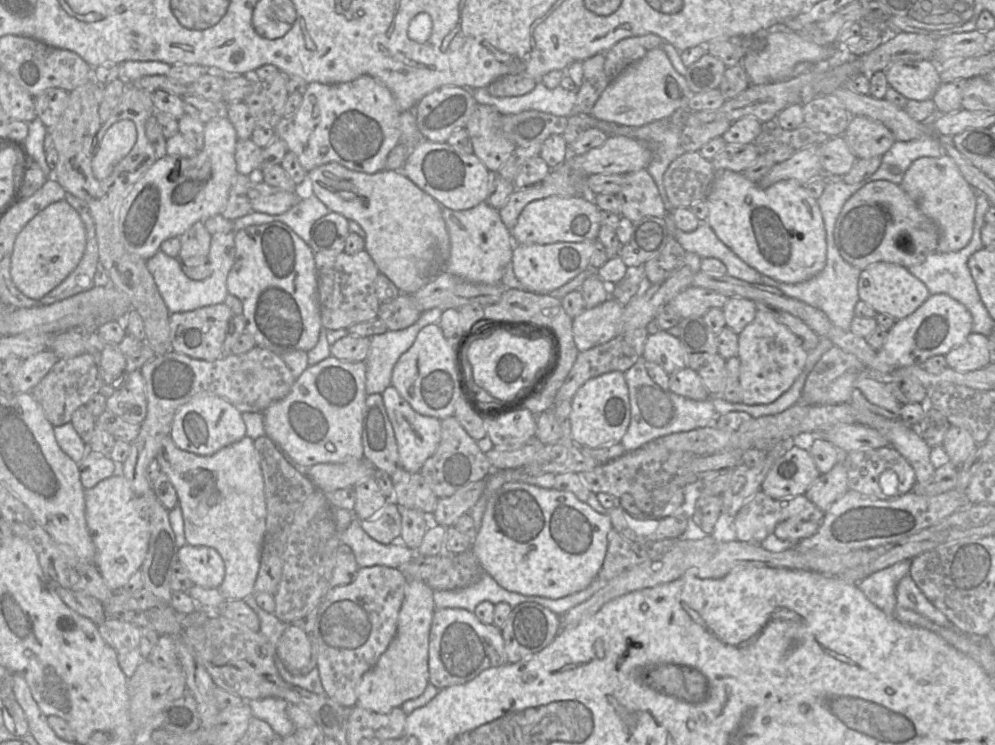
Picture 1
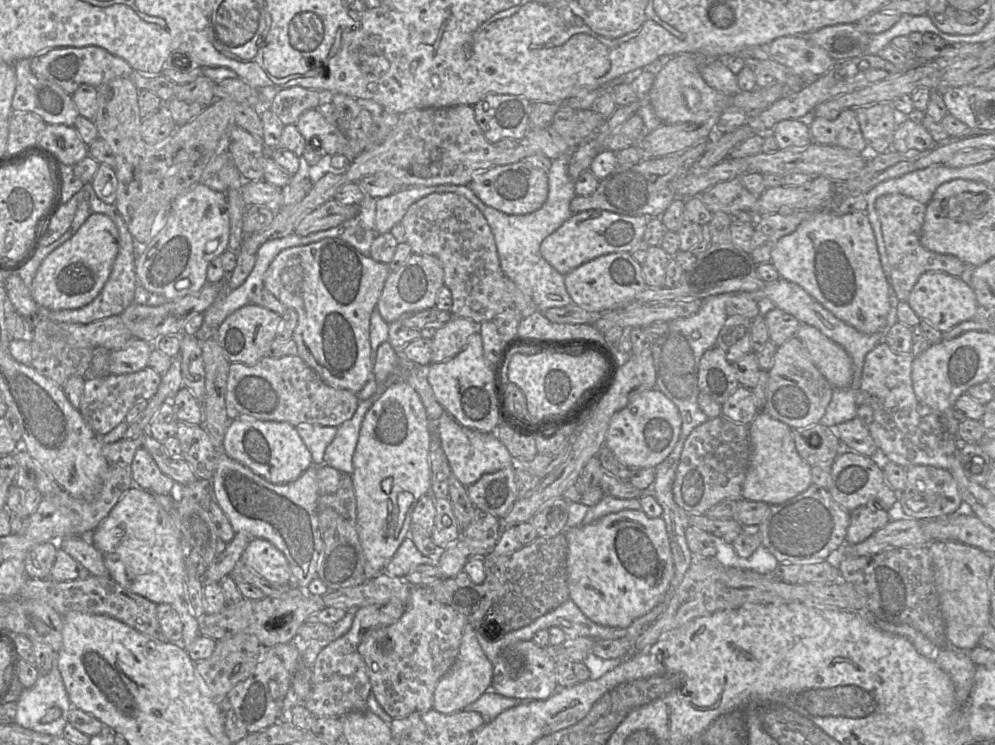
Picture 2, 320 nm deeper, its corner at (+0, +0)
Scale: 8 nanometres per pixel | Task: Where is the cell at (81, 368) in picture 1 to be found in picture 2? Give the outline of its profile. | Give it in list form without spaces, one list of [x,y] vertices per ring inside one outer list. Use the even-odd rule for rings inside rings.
[[[150,367],[134,373],[87,376],[78,410],[90,427],[98,435],[103,436],[125,421],[127,412],[134,404],[148,401],[157,393],[162,376],[163,374]]]

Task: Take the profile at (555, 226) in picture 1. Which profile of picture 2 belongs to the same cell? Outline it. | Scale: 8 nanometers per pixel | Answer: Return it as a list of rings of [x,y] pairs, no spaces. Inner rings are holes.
[[[600,209],[573,213],[556,231],[542,241],[540,253],[551,266],[565,275],[599,256],[618,252],[629,253],[643,241],[650,218],[645,215],[622,215]]]

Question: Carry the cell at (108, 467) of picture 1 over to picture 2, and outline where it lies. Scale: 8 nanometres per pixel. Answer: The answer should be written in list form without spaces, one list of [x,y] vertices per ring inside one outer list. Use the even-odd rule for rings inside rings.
[[[140,448],[136,451],[131,463],[131,472],[136,486],[151,493],[170,493],[177,501],[183,499],[183,485],[164,474],[145,449]]]

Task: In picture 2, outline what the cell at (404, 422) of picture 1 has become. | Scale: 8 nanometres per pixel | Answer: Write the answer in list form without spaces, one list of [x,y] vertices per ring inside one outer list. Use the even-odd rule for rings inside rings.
[[[448,414],[432,422],[434,422],[435,437],[445,453],[453,476],[465,486],[472,485],[485,474],[513,466],[514,458],[492,433],[463,427]]]

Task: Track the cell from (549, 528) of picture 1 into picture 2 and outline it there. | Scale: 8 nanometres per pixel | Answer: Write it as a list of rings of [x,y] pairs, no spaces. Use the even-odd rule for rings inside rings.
[[[622,510],[564,534],[568,545],[567,582],[570,600],[592,621],[610,627],[628,628],[658,606],[674,585],[675,568],[666,520],[649,517],[642,510]]]

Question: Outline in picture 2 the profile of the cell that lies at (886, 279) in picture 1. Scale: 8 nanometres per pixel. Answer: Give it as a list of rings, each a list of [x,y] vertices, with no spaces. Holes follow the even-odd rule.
[[[942,271],[923,273],[906,301],[921,320],[945,332],[958,324],[971,319],[977,308],[977,299],[972,287],[960,277],[955,277]]]

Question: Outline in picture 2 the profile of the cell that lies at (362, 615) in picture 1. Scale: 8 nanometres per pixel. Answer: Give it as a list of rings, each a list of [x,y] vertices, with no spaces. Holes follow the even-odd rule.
[[[413,586],[404,614],[397,622],[364,633],[358,652],[367,667],[372,695],[387,714],[395,718],[406,717],[414,712],[433,710],[436,686],[458,656],[463,631],[467,624],[467,620],[460,613],[439,602],[428,587]]]

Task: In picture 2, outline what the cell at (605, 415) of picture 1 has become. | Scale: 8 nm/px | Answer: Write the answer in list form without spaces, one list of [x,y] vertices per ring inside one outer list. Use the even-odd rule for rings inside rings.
[[[657,389],[635,395],[611,418],[604,446],[629,468],[655,469],[673,451],[682,427],[682,417],[676,405]]]

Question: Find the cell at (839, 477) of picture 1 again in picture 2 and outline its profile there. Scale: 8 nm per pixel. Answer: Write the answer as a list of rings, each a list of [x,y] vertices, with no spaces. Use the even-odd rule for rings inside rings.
[[[872,500],[850,511],[850,524],[846,543],[858,544],[891,521],[887,511],[881,508],[878,500]]]

